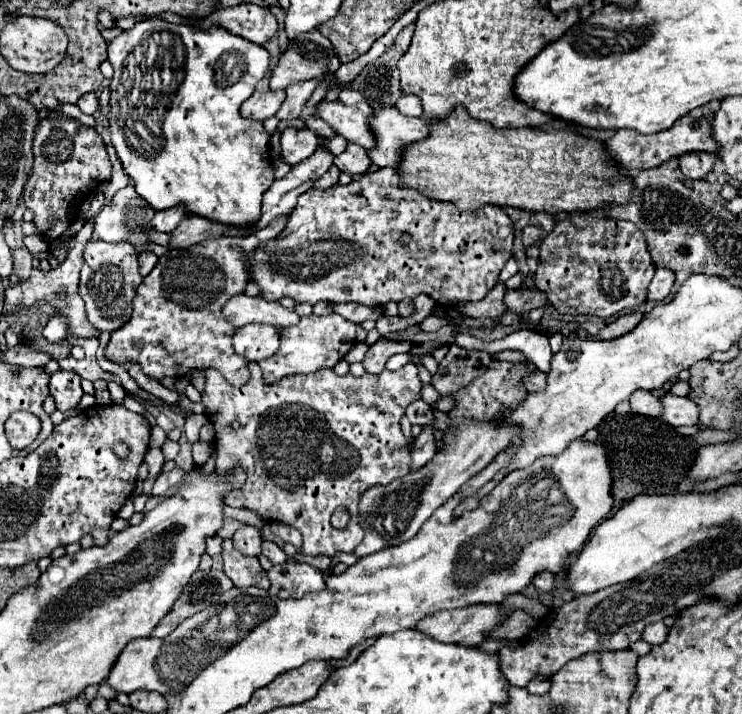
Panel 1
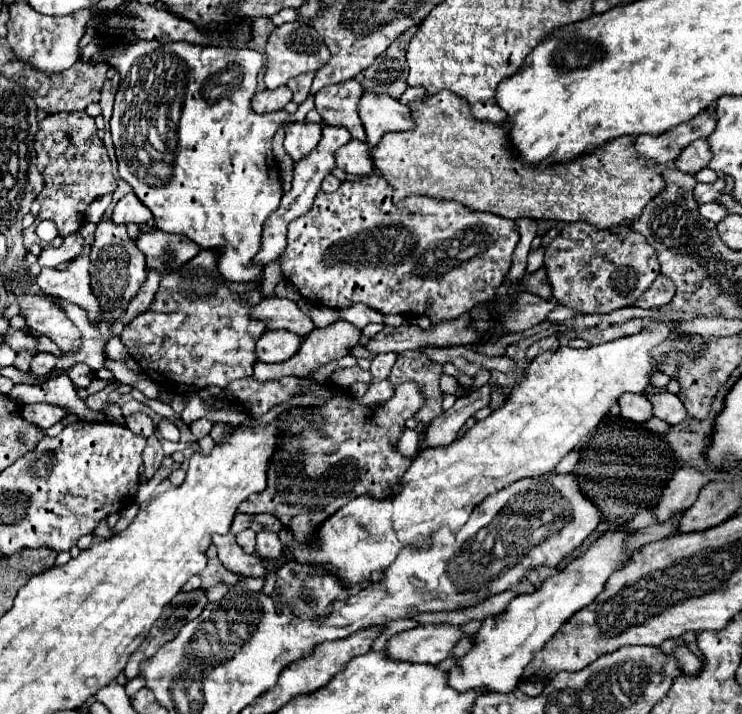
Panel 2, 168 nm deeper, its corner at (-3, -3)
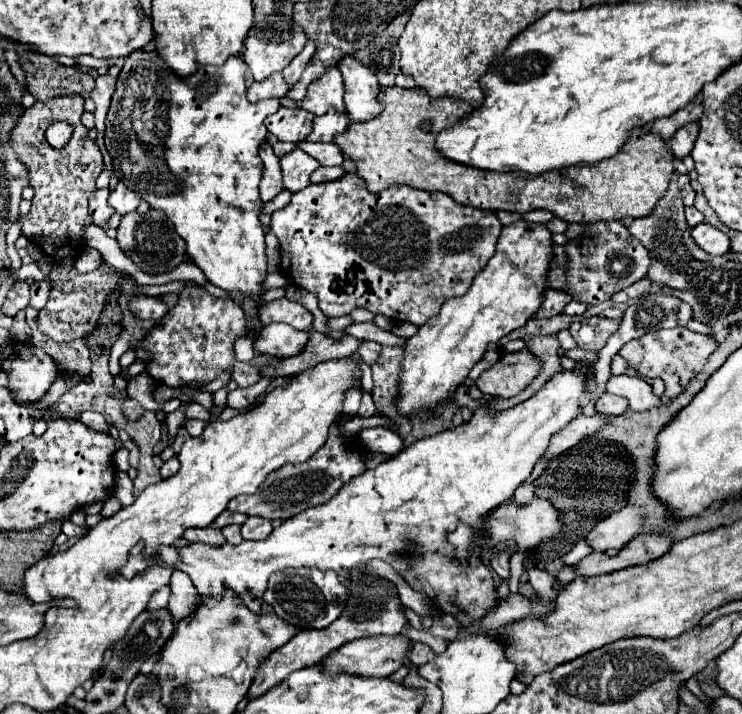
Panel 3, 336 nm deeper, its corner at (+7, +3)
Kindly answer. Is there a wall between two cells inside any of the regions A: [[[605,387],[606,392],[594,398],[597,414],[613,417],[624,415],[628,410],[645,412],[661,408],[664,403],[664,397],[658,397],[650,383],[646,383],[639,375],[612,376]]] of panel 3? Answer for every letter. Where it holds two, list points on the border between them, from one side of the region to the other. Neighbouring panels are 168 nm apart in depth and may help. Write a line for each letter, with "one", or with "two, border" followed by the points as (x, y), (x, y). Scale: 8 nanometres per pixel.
A: two, border (606, 392), (622, 396), (628, 402), (629, 409)

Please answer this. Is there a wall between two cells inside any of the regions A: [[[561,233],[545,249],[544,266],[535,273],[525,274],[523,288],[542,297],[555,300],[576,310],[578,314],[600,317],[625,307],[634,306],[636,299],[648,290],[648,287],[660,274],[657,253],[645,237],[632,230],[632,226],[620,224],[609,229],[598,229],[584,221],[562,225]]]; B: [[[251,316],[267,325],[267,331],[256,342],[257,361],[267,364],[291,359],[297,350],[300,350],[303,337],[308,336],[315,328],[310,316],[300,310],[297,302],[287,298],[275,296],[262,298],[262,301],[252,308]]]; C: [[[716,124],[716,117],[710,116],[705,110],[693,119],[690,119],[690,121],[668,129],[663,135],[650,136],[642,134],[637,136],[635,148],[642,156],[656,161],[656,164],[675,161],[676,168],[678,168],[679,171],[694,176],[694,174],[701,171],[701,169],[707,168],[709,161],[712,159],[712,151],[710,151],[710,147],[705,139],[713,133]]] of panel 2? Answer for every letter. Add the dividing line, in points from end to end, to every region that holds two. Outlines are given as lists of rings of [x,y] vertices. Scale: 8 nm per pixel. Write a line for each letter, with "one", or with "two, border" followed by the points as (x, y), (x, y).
A: two, border (544, 265), (548, 282), (553, 299)
B: two, border (267, 330), (290, 330), (302, 338)
C: two, border (704, 139), (699, 138), (690, 142), (677, 155), (675, 160)

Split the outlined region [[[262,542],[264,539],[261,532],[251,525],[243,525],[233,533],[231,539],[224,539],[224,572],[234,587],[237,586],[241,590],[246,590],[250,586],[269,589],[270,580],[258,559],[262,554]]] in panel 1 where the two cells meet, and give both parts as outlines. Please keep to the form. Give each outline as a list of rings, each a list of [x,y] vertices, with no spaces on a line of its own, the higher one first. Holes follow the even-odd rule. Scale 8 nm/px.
[[[243,525],[238,528],[230,539],[233,546],[238,552],[242,552],[245,556],[258,557],[262,554],[262,538],[261,532],[251,525]]]
[[[230,538],[224,539],[222,558],[225,575],[229,577],[234,587],[237,586],[241,590],[246,590],[250,586],[269,589],[270,580],[258,557],[245,556],[238,552]]]

